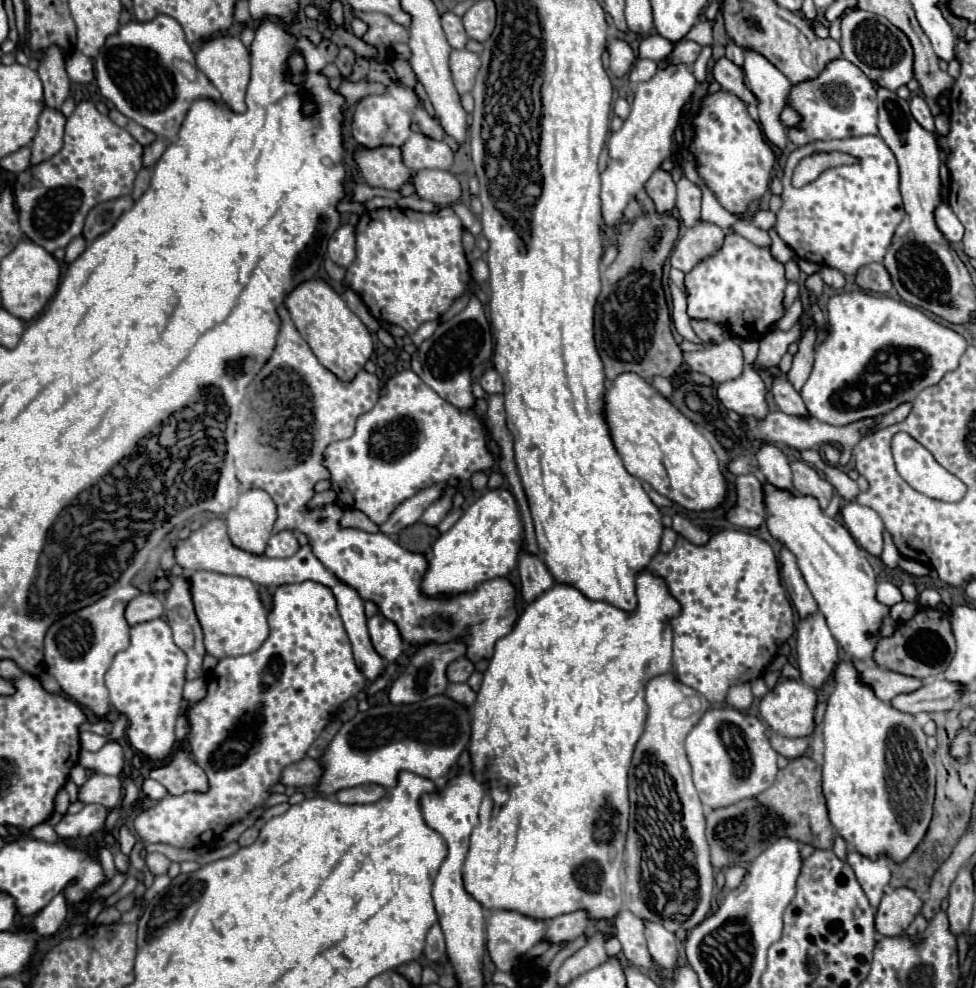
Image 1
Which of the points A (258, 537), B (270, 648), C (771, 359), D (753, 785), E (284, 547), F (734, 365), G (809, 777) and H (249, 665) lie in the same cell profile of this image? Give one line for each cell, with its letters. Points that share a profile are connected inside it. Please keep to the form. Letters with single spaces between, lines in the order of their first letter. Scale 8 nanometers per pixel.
A
B H
C
D
E
F
G

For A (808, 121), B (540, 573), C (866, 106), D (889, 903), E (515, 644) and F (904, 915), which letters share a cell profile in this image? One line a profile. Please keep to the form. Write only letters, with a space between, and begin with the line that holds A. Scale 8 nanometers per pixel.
A C
B
D F
E

